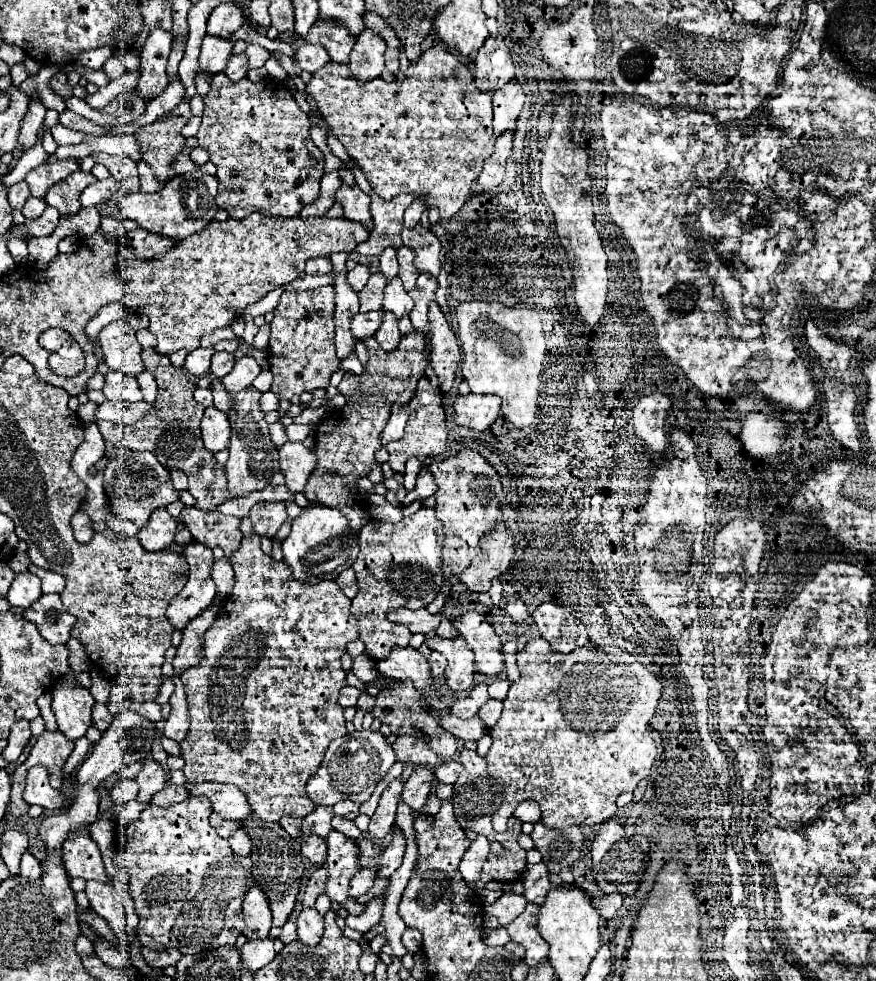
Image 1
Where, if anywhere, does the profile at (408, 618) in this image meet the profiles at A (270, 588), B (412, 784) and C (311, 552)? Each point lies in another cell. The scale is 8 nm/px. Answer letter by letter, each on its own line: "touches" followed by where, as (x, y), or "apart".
A: apart
B: apart
C: apart

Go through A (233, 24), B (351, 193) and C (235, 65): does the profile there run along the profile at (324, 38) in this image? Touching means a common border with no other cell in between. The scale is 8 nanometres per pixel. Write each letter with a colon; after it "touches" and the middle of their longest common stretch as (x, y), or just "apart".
A: apart
B: apart
C: apart

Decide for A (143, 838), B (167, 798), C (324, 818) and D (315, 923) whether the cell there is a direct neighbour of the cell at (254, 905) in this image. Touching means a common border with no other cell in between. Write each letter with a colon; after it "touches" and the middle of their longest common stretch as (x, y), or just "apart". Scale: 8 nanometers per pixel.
A: touches (242, 907)
B: apart
C: apart
D: apart

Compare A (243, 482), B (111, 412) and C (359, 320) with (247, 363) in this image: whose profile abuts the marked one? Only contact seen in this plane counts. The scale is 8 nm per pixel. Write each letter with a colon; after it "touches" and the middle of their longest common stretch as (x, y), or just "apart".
A: touches (241, 390)
B: apart
C: apart

